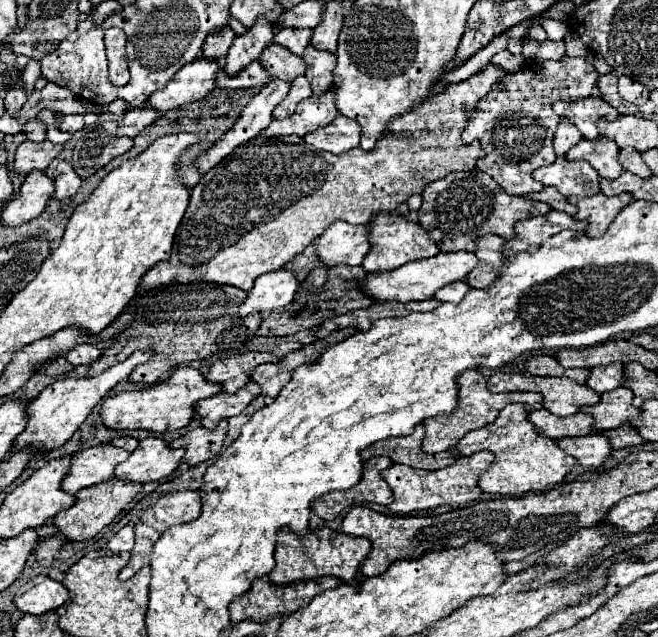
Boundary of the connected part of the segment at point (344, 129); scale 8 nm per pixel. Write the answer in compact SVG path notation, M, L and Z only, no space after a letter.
M339 115L335 117L333 123L305 135L305 141L311 143L315 149L341 155L353 147L359 147L359 137L361 137L361 127L353 119Z

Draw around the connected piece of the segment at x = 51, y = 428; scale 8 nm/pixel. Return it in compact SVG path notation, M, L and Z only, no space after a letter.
M135 351L123 363L117 363L99 375L93 375L93 377L85 375L79 379L65 375L65 377L57 379L55 383L51 383L49 387L45 387L39 393L39 397L33 403L29 403L29 427L25 427L25 431L17 437L13 451L19 451L27 445L31 445L35 451L37 449L51 451L51 449L61 447L75 433L75 429L87 419L87 415L93 411L93 407L109 393L109 389L113 389L117 383L127 379L137 365L145 363L145 359L149 359L153 355L155 355L153 351Z

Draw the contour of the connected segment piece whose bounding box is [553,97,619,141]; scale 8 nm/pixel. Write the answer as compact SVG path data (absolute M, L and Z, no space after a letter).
M585 97L577 101L557 101L553 103L553 111L559 117L569 119L573 125L579 127L585 139L597 139L597 121L607 119L615 121L619 117L617 109L613 109L609 103L605 103L601 97Z

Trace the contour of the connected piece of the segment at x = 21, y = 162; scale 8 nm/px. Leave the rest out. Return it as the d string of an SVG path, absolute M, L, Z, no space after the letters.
M23 141L19 147L17 147L17 153L15 153L15 171L17 173L31 173L33 169L39 169L39 171L45 171L49 167L49 163L61 153L63 145L55 145L51 141L41 141L41 143L35 143L35 141Z

